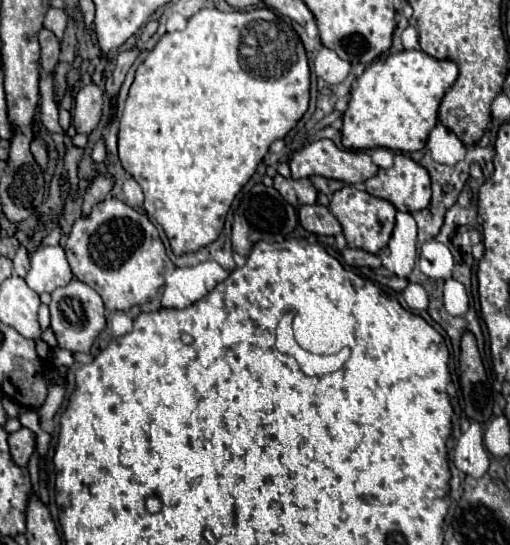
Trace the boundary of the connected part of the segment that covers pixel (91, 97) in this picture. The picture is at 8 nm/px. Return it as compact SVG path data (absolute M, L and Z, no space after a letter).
M94 83L82 87L76 97L74 97L74 113L72 113L72 125L76 127L78 133L90 135L100 119L102 119L102 111L104 111L104 95L102 89L96 87Z

